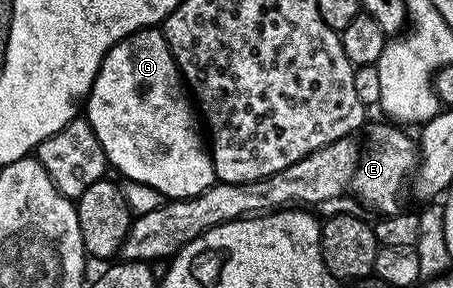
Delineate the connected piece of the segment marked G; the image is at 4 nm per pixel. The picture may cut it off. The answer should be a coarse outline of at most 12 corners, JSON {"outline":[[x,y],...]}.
{"outline":[[161,29],[106,53],[84,117],[163,199],[214,185]]}

